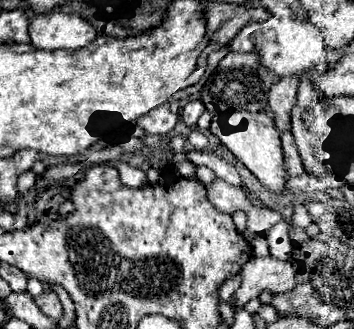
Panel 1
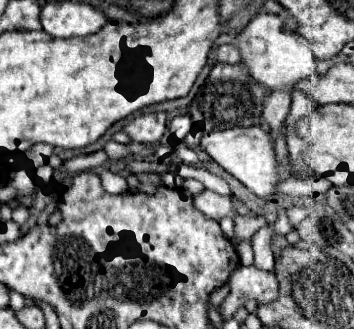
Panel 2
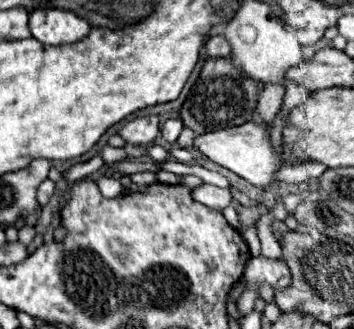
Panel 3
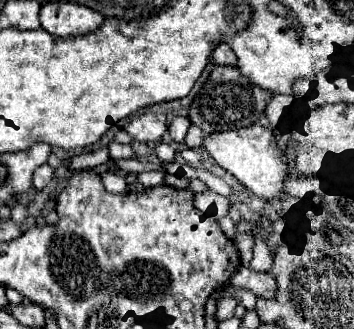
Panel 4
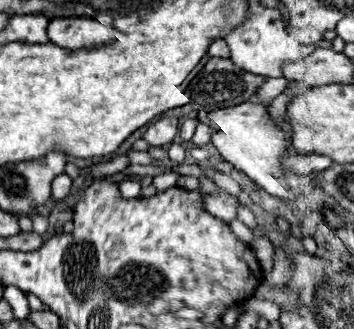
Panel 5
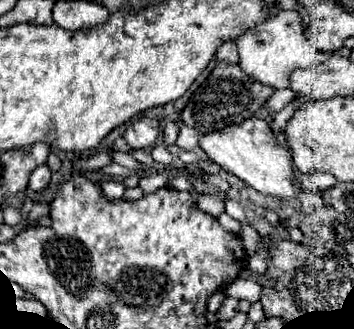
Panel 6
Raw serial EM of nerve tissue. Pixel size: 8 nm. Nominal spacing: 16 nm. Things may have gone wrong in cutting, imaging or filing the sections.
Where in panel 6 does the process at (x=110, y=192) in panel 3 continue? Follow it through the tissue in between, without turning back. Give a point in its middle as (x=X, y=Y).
(x=113, y=189)

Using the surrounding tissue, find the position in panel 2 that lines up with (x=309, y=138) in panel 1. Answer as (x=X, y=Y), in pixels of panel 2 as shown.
(x=302, y=144)

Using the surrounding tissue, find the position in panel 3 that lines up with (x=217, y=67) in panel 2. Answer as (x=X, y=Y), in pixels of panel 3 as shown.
(x=209, y=62)

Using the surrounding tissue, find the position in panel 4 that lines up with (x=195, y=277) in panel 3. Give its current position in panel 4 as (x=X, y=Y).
(x=177, y=275)

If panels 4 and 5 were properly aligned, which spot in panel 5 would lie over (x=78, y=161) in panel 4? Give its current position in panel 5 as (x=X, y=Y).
(x=96, y=170)

